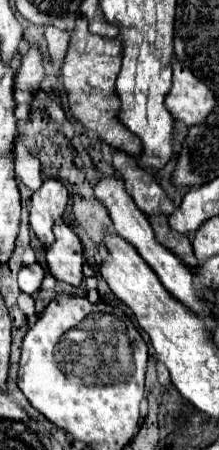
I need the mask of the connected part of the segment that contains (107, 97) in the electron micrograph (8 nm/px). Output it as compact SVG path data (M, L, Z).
M81 17L77 19L77 27L71 33L71 45L67 49L65 61L63 61L63 87L67 91L69 107L71 113L77 121L83 123L85 129L97 131L99 139L103 143L131 155L139 157L143 151L141 141L125 125L119 121L119 111L121 111L121 101L115 89L115 79L121 69L121 39L109 39L109 37L99 37L89 33L87 21Z

